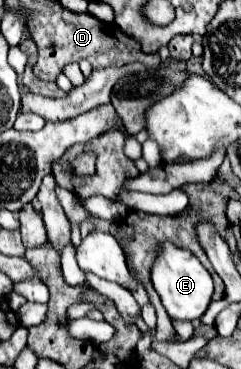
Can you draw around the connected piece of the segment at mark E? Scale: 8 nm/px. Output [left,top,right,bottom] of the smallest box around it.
[151,243,213,323]

